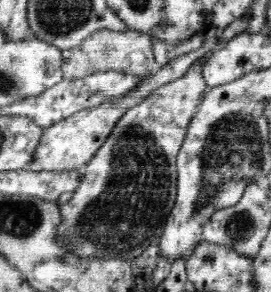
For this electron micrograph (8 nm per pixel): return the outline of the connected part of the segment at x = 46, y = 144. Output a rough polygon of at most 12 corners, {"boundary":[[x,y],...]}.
{"boundary":[[219,35],[167,61],[121,99],[41,134],[31,171],[85,168],[117,121],[218,48]]}

